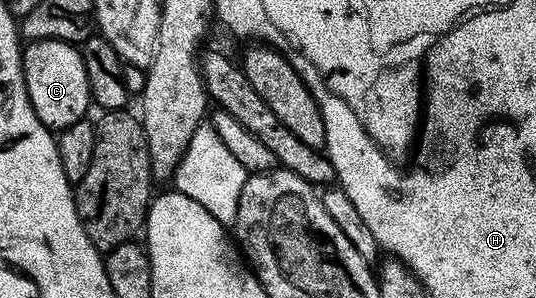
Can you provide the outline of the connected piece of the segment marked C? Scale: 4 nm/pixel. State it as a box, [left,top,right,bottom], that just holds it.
[23,40,92,130]

